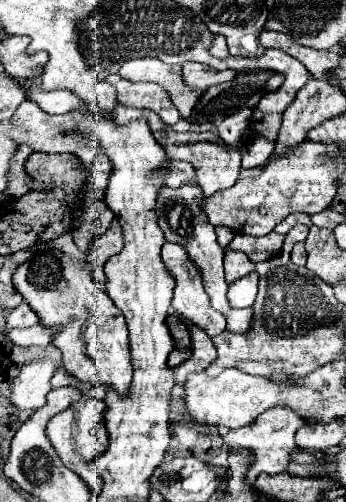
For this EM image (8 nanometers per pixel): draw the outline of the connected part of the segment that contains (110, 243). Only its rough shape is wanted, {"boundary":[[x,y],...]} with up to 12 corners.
{"boundary":[[113,218],[111,228],[93,236],[89,264],[93,280],[103,288],[103,266],[121,250],[121,226]]}

